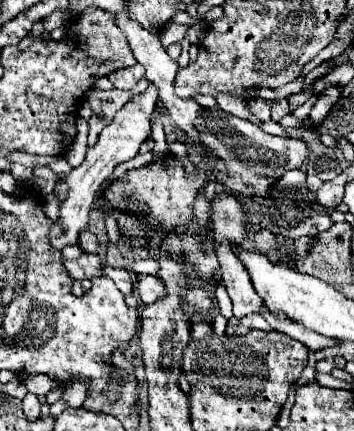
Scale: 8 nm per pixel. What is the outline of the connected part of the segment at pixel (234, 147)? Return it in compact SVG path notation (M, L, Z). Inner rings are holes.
M219 106L203 108L203 110L205 116L195 122L201 136L199 142L207 150L207 154L211 154L211 158L221 158L225 162L227 174L235 182L233 192L239 192L243 196L265 198L265 190L269 190L281 178L283 172L299 168L309 156L307 144L301 140L271 136L255 124L223 112Z

